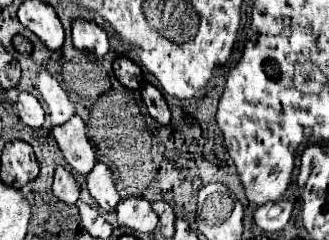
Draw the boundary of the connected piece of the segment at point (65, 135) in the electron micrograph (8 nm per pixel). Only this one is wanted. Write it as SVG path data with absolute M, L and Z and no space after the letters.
M75 114L65 124L55 126L53 136L69 166L79 174L89 174L95 164L95 150L87 138L85 122Z

